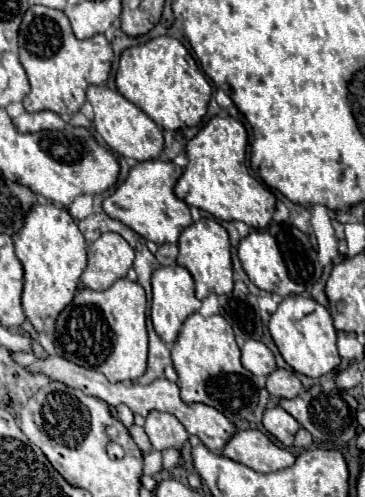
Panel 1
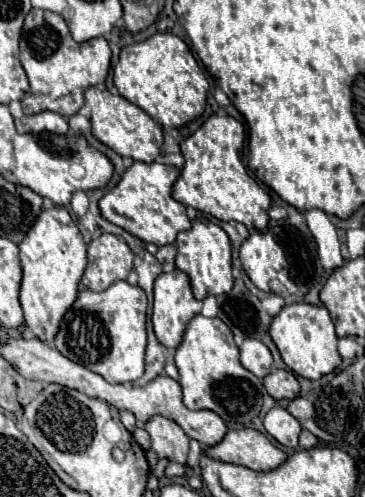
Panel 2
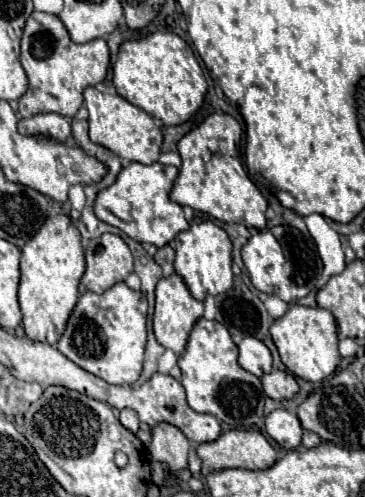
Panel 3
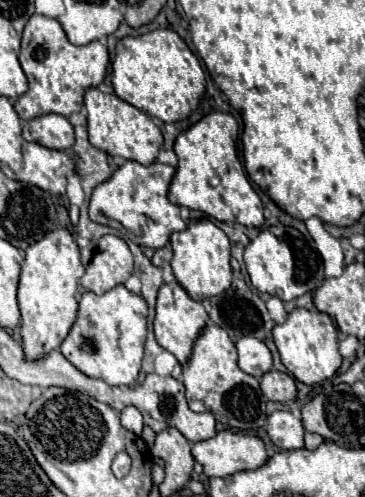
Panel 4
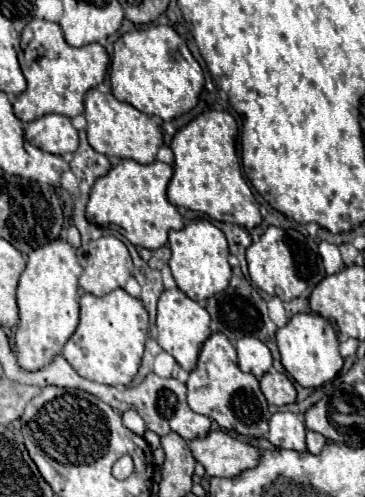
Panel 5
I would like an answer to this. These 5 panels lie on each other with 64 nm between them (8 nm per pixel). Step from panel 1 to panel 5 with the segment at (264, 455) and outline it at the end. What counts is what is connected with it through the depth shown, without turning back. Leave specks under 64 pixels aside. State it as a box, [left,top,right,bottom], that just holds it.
[188,430,260,478]

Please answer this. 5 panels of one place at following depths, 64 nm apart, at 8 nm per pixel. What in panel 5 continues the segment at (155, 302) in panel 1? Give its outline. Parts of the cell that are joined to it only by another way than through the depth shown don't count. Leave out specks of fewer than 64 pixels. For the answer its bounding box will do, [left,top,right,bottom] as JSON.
[156,288,210,370]

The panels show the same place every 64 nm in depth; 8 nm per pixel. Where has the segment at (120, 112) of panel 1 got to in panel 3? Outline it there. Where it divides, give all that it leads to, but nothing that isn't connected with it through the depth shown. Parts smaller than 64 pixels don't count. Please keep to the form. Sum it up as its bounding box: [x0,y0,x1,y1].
[84,88,162,164]

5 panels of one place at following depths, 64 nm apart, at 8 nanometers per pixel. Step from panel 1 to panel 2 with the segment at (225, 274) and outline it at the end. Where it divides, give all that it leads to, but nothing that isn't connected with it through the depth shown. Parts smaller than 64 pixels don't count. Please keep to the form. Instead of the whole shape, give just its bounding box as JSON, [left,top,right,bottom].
[176,220,234,300]

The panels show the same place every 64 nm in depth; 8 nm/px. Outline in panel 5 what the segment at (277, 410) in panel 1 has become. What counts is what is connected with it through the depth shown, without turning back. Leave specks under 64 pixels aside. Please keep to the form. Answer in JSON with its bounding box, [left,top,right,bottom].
[268,412,306,452]

